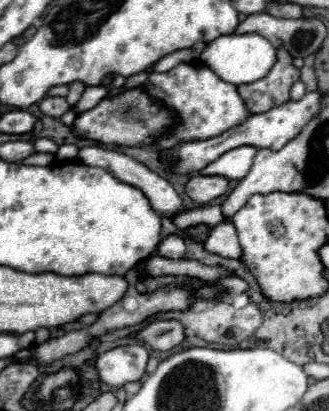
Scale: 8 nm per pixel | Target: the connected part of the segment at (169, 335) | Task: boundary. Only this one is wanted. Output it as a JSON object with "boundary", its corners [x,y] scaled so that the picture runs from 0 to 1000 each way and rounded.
{"boundary":[[[474,779],[413,808],[413,822],[468,852],[523,852],[559,827],[559,798],[541,779]]]}

